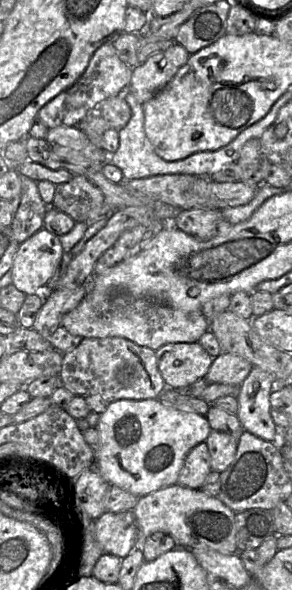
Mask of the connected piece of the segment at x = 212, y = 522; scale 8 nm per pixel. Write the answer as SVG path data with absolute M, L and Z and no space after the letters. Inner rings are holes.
M179 484L170 485L140 497L132 511L139 530L138 547L140 547L142 538L146 538L154 532L164 532L175 540L177 548L207 547L225 555L239 554L236 545L235 512L217 497L207 495L201 489L194 490Z

